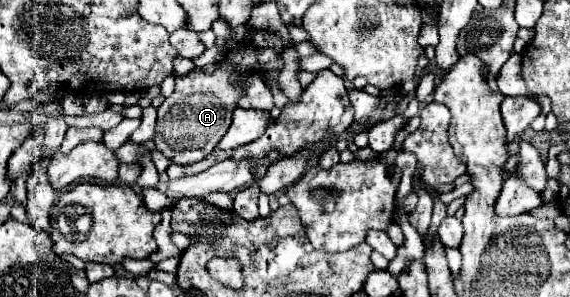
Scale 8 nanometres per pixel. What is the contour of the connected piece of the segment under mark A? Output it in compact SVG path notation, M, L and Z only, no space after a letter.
M253 31L245 41L237 43L235 51L229 51L225 57L227 59L223 59L223 63L197 69L197 73L193 73L197 79L193 77L193 81L191 73L187 77L175 77L173 95L167 97L157 109L159 115L153 141L157 149L173 163L189 165L201 161L221 141L229 129L231 115L237 109L237 99L241 99L241 75L261 75L261 79L265 79L267 87L271 89L277 107L287 103L287 95L279 87L279 73L285 65L283 39L279 31Z

